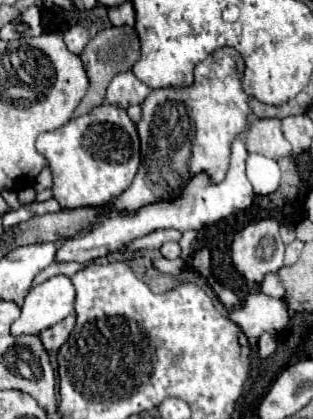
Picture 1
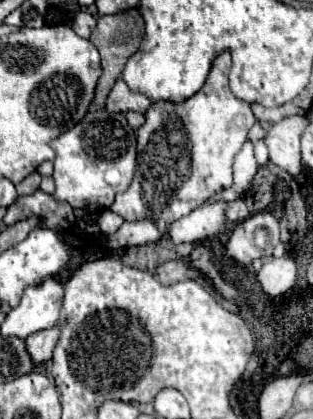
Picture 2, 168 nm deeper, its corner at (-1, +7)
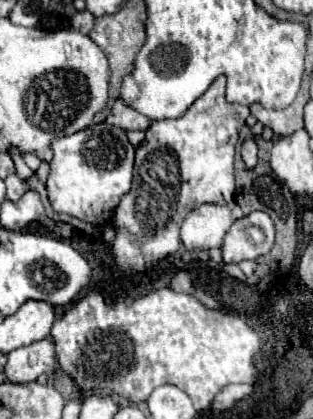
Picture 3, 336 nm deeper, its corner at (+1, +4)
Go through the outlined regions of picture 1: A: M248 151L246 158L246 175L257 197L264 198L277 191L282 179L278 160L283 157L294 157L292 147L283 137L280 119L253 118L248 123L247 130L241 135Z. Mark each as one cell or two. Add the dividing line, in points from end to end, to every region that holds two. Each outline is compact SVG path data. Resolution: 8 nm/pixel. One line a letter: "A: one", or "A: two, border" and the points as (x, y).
A: two, border (248, 153), (260, 153), (277, 161)

